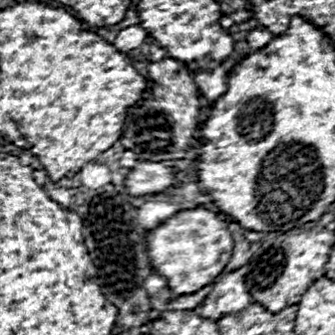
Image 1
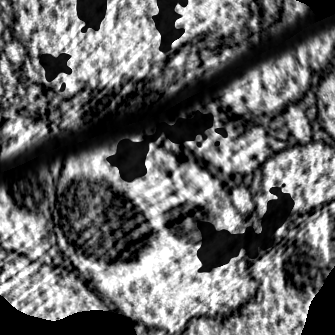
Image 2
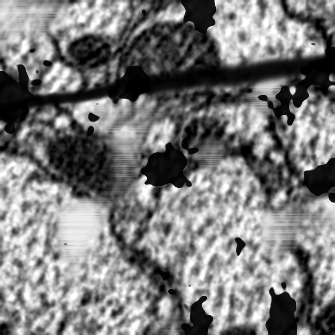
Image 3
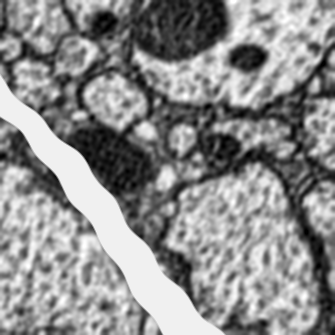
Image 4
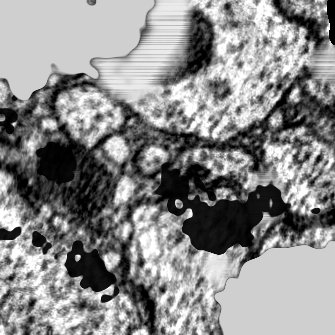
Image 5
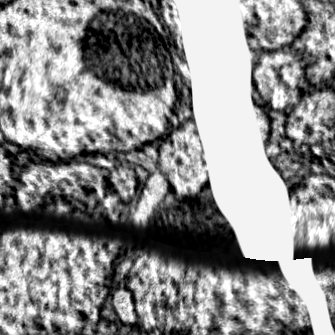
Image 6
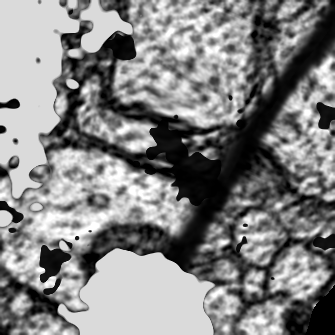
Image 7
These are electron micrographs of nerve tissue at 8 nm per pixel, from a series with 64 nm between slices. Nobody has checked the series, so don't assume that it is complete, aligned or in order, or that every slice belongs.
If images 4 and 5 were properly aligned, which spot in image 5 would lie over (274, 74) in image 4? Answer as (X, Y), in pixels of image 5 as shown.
(237, 111)

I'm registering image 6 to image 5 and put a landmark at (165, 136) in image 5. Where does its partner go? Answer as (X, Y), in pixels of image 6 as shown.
(119, 158)

